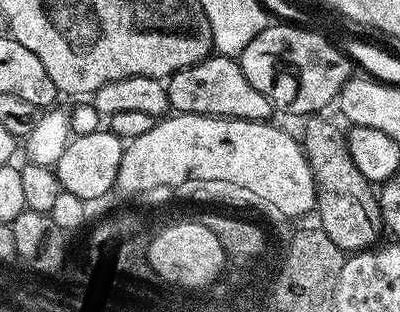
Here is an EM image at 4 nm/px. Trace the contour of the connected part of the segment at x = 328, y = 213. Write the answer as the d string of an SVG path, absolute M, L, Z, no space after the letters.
M321 115L310 116L304 124L304 153L314 175L315 213L319 215L319 227L345 253L372 248L380 240L380 233L383 233L378 196L372 182L365 179L365 175L354 166L346 132Z

